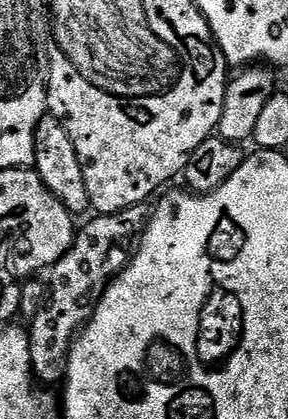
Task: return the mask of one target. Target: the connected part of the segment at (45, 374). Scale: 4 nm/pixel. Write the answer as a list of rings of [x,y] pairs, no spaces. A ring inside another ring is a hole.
[[[133,205],[121,213],[93,215],[89,219],[82,229],[80,226],[76,230],[70,249],[48,270],[47,296],[27,329],[33,375],[38,382],[46,381],[53,385],[64,378],[69,348],[89,322],[97,300],[105,294],[105,288],[128,265],[135,235],[145,232],[147,209],[145,205]]]

